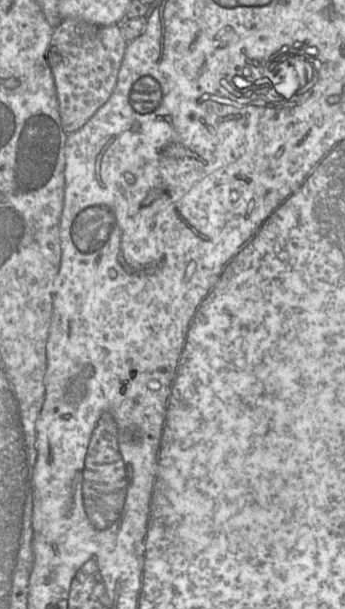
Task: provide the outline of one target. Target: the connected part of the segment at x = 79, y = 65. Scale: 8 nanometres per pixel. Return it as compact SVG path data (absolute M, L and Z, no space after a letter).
M77 18L63 19L53 29L47 52L62 126L67 134L82 128L111 96L128 42L118 24L99 26Z

